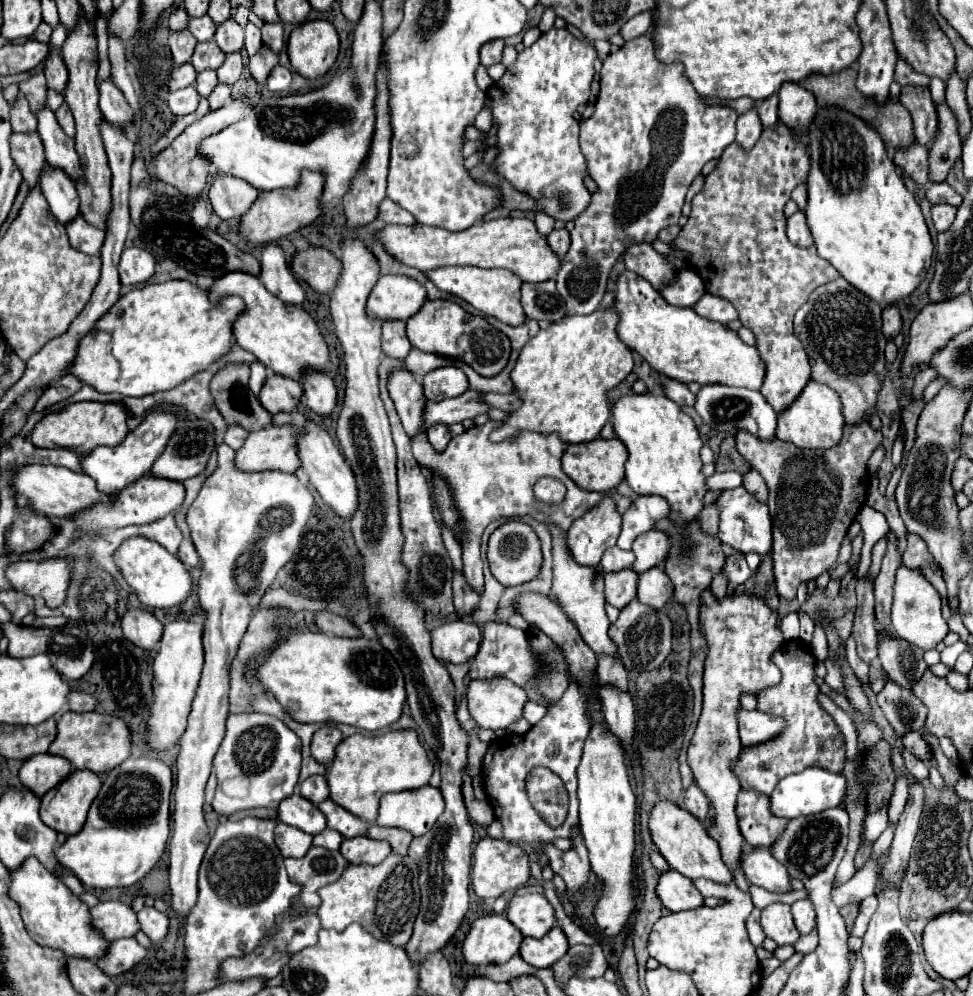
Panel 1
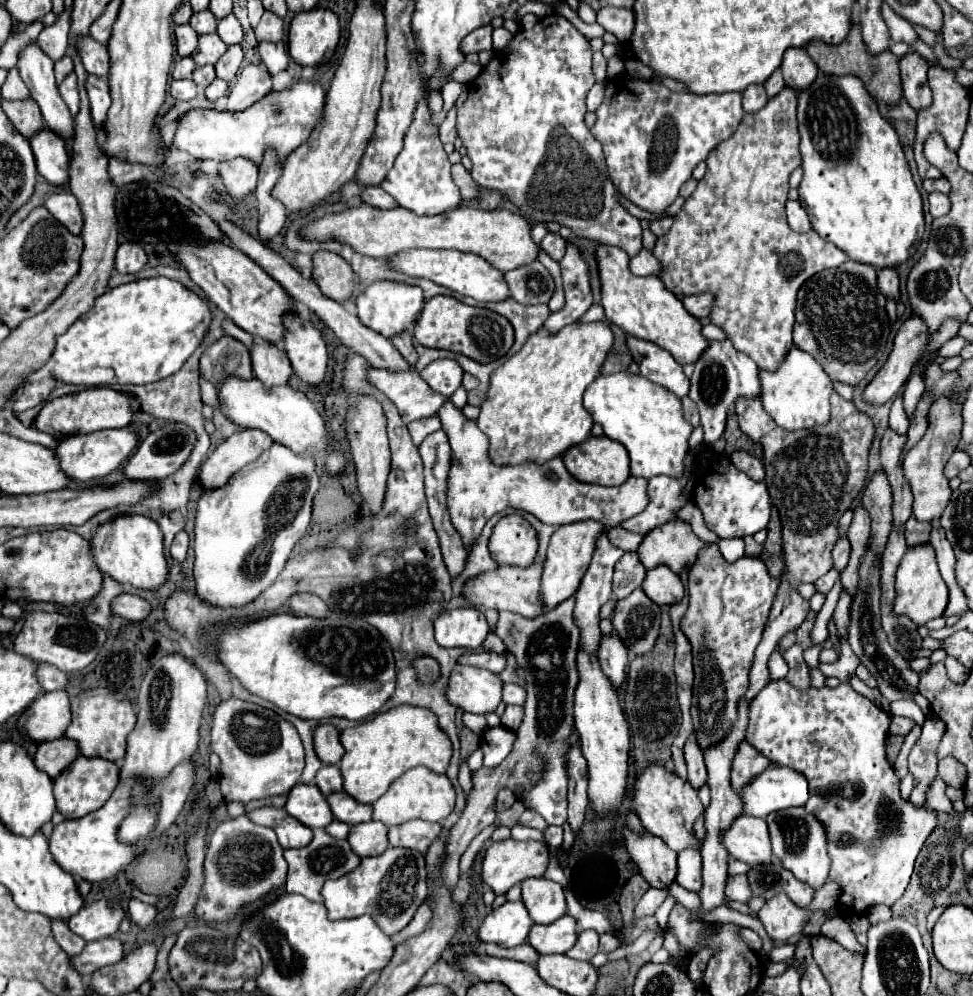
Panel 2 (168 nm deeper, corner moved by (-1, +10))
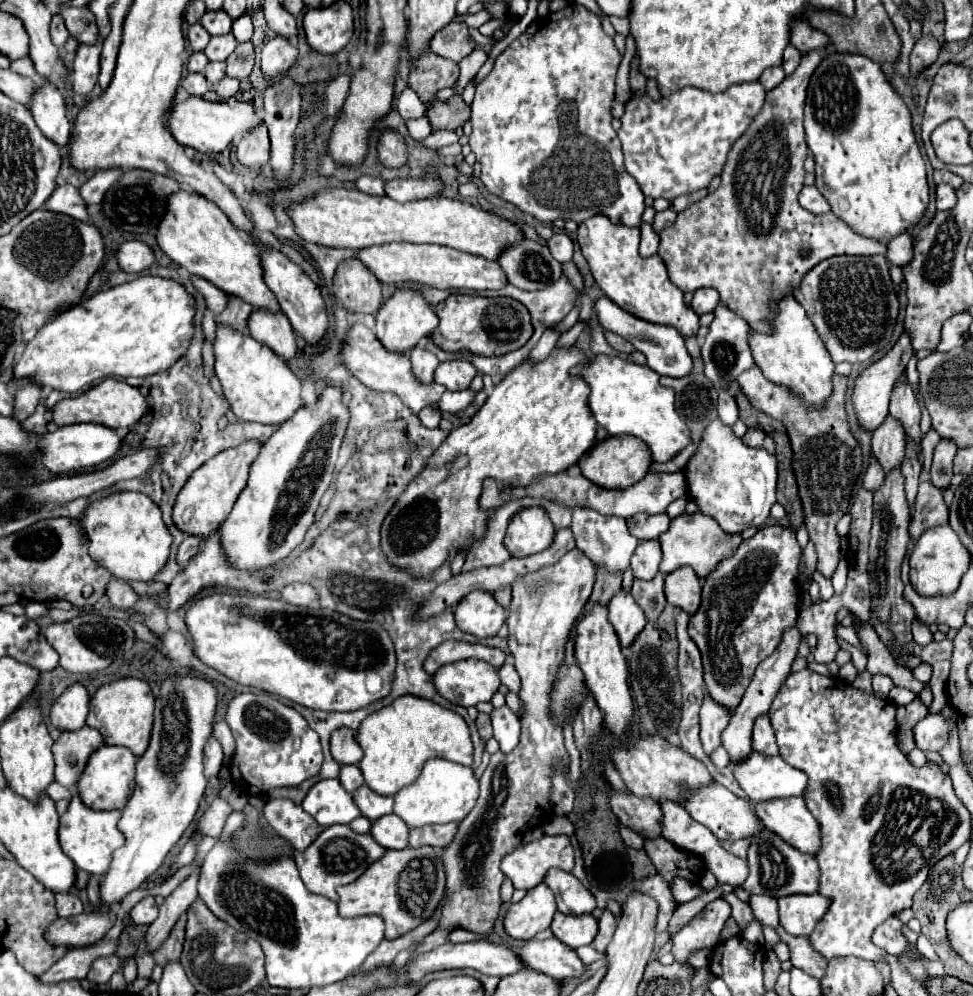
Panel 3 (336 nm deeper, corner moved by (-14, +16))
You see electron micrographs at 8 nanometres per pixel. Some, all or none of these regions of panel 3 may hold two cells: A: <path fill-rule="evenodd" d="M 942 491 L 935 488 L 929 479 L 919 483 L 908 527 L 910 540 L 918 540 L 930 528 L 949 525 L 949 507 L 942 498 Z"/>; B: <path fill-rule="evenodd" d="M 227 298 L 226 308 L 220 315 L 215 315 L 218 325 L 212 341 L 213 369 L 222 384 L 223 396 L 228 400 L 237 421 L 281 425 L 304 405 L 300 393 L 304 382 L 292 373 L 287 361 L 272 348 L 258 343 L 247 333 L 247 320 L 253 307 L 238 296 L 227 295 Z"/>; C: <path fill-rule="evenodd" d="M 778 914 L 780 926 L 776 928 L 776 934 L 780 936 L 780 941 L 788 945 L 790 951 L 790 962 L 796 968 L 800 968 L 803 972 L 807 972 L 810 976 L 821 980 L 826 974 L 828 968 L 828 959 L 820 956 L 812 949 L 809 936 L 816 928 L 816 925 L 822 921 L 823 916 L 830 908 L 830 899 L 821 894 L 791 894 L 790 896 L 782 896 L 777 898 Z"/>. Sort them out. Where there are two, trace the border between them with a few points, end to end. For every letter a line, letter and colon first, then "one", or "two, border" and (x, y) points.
A: one
B: two, border (218, 324), (227, 323), (246, 333)
C: two, border (780, 924), (786, 932), (792, 935), (808, 937)

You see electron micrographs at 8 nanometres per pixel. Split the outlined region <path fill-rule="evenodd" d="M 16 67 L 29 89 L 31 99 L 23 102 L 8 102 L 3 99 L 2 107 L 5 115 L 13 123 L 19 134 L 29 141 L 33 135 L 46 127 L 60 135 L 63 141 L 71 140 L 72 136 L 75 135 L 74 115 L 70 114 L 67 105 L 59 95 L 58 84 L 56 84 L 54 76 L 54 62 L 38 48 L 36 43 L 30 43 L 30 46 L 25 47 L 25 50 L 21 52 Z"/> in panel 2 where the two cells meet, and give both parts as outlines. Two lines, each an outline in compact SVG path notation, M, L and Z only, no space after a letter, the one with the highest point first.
M30 43L30 46L25 47L25 50L21 52L16 67L29 89L31 99L39 106L45 127L60 135L63 141L71 140L75 135L74 115L70 114L67 105L59 95L58 84L54 76L54 62L38 48L36 43Z
M3 99L2 107L5 115L13 123L19 134L28 141L45 127L39 106L33 99L23 102L8 102Z

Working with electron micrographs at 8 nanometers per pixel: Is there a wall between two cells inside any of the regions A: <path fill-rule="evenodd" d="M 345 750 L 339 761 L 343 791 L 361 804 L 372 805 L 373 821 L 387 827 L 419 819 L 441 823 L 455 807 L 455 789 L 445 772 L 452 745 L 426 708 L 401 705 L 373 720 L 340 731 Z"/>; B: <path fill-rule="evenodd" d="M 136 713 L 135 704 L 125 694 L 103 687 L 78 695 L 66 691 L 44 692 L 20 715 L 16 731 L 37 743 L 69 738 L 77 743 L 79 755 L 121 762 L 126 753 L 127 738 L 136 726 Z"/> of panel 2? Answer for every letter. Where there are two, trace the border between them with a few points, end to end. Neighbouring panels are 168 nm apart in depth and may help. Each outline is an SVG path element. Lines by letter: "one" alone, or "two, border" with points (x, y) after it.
A: two, border (444, 773), (435, 772), (423, 765), (412, 767), (397, 777), (372, 805)
B: two, border (71, 695), (69, 697), (71, 720), (64, 730), (64, 736)

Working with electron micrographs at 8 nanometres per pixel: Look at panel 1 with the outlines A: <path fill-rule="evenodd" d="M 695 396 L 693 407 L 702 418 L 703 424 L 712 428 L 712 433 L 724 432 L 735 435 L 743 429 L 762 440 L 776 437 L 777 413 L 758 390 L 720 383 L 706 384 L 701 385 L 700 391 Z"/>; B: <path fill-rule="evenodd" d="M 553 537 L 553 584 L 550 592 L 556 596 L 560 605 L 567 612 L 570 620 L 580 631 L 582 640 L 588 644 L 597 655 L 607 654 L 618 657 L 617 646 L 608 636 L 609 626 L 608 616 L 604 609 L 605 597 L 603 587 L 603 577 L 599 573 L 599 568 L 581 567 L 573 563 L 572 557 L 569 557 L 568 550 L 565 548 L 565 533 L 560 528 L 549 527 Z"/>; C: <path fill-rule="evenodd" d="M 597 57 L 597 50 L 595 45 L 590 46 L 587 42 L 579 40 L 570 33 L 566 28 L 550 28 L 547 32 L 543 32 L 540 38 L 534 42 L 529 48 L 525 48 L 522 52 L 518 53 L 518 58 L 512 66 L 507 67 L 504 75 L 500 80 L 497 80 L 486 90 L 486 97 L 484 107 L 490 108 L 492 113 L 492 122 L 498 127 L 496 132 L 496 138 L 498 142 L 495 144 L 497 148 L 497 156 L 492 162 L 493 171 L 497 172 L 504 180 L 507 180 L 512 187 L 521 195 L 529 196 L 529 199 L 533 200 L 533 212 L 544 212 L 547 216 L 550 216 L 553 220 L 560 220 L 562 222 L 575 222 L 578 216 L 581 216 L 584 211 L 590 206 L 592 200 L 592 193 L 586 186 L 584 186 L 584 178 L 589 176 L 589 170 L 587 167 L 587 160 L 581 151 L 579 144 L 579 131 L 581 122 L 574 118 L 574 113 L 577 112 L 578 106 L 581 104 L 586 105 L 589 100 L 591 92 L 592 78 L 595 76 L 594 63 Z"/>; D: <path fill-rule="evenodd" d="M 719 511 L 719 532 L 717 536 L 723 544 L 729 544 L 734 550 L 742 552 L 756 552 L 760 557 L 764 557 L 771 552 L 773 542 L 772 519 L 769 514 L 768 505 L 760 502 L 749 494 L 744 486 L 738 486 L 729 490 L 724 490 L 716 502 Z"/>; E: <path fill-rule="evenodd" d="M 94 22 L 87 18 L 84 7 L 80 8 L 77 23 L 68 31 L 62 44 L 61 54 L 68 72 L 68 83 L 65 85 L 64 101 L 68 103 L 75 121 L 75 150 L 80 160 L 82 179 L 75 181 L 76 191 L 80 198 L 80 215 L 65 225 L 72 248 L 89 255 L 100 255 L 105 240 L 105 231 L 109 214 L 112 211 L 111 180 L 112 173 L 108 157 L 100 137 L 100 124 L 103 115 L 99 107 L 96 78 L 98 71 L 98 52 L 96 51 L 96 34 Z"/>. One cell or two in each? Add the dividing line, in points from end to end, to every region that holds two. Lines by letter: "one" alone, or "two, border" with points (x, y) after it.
A: one
B: one
C: one
D: one
E: two, border (79, 215), (92, 225), (104, 231)

